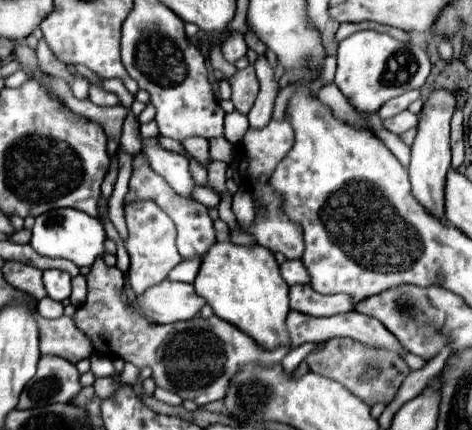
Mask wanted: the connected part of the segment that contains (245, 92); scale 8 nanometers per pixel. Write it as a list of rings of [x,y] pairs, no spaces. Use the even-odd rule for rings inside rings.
[[[247,66],[245,70],[239,70],[235,74],[235,78],[231,78],[231,88],[233,88],[231,102],[235,104],[235,110],[247,115],[255,102],[257,92],[259,92],[255,68]]]

